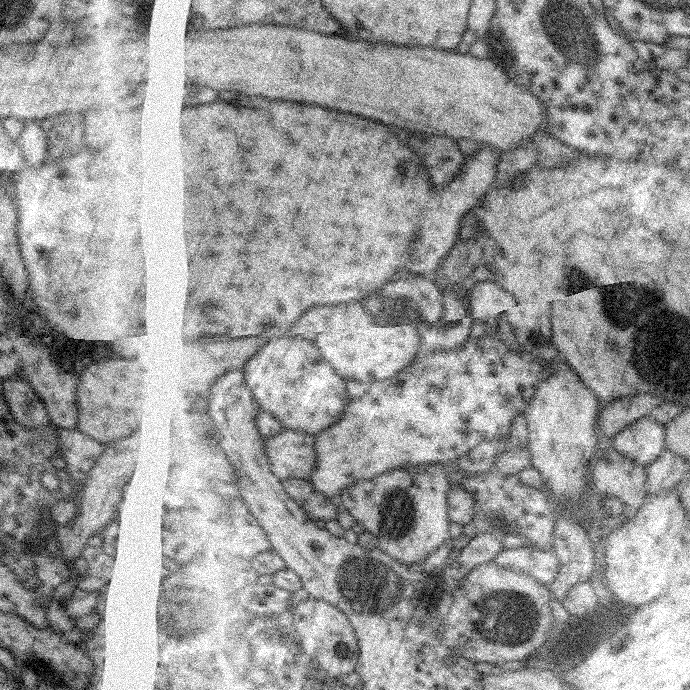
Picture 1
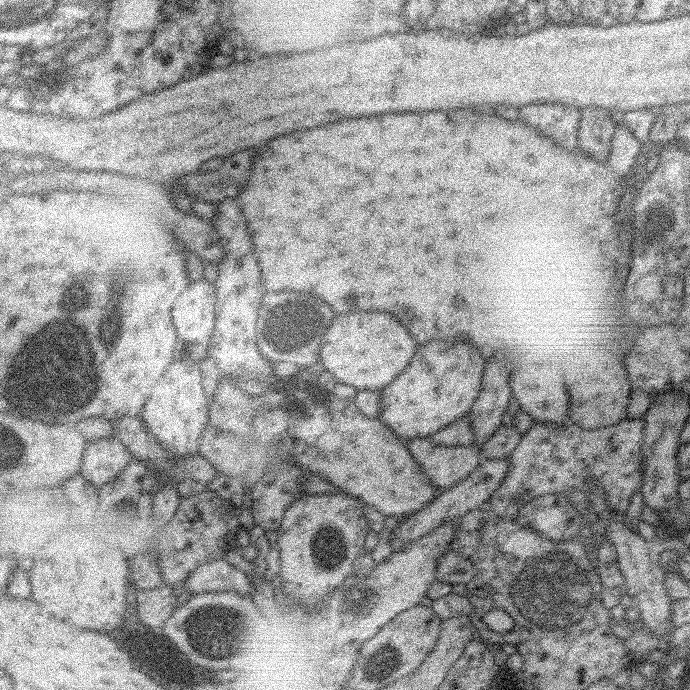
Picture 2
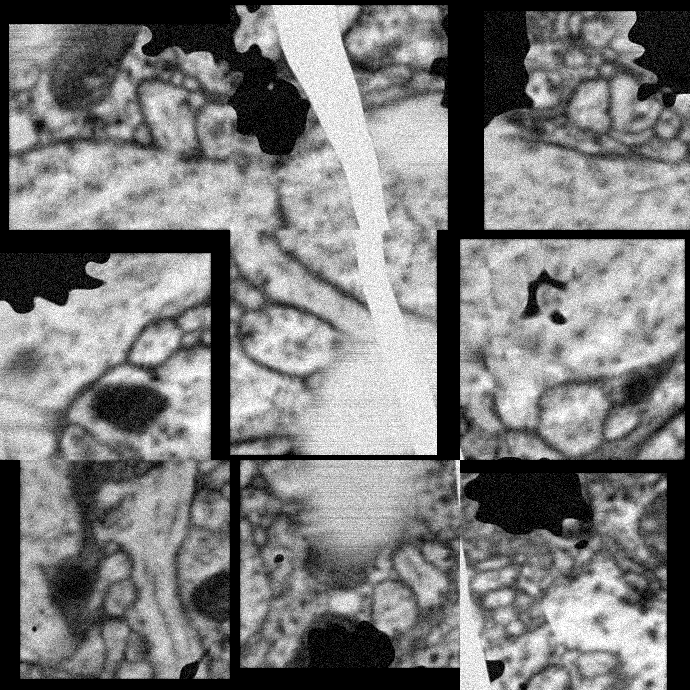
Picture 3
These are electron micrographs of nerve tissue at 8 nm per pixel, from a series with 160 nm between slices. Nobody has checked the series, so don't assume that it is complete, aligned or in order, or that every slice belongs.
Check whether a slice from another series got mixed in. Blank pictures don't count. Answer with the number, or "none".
none

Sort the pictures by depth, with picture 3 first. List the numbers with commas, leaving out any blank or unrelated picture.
3, 1, 2

